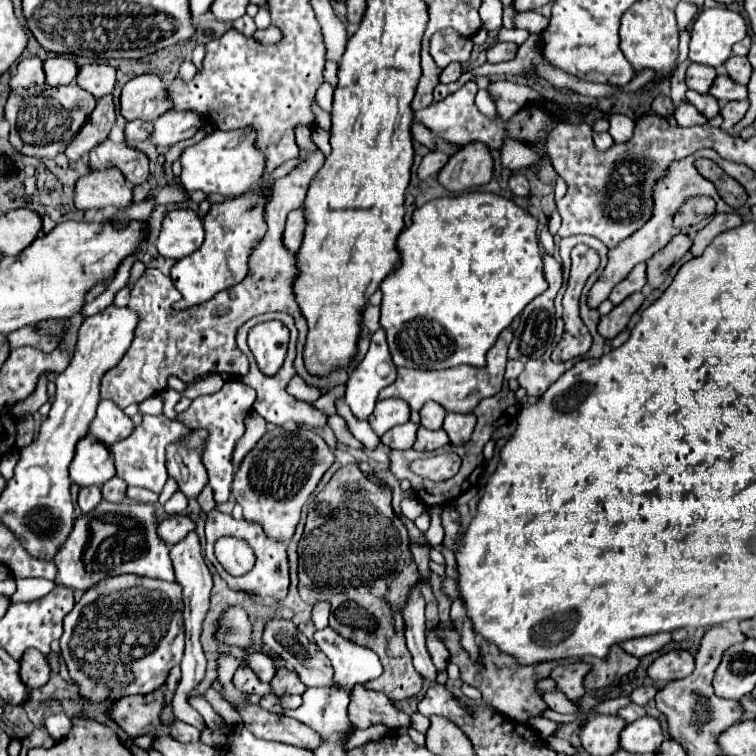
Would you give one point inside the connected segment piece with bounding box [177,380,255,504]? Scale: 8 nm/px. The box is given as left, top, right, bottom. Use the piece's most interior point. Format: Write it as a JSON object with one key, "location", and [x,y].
{"location":[222,414]}

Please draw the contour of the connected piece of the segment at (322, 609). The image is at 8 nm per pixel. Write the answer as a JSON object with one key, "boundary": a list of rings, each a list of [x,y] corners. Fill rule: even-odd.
{"boundary":[[[317,602],[317,604],[313,604],[313,610],[311,610],[311,622],[315,624],[317,630],[329,626],[329,624],[327,624],[329,614],[331,614],[331,606],[329,606],[327,602]]]}

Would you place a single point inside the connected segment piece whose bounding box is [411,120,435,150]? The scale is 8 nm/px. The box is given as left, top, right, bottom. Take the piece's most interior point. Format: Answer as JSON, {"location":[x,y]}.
{"location":[420,132]}

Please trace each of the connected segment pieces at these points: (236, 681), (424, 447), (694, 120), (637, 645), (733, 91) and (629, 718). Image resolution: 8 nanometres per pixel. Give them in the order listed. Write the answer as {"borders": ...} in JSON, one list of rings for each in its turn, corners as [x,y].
{"borders":[[[[239,668],[233,676],[233,686],[239,690],[239,692],[245,692],[245,694],[269,694],[269,684],[263,684],[249,668]]],[[[419,428],[417,432],[417,442],[415,442],[415,450],[419,452],[433,452],[443,448],[445,444],[449,444],[449,436],[445,430],[427,430],[427,428]]],[[[685,104],[685,106],[679,106],[675,112],[673,112],[673,118],[677,120],[677,124],[682,127],[697,126],[697,124],[707,124],[707,118],[703,114],[695,110],[695,106],[691,104]]],[[[655,634],[653,638],[637,638],[637,642],[625,642],[625,646],[621,646],[621,648],[625,652],[641,658],[641,656],[647,656],[651,652],[661,650],[669,642],[671,642],[671,634]]],[[[721,72],[721,74],[715,78],[715,82],[713,82],[709,94],[713,94],[721,104],[725,104],[725,102],[729,102],[729,100],[745,100],[745,98],[747,98],[747,86],[741,86],[741,84],[733,82],[733,80],[729,78],[729,74]]],[[[627,704],[625,708],[619,708],[617,716],[619,716],[619,718],[623,718],[627,724],[631,724],[631,722],[635,722],[637,718],[645,716],[645,708],[641,708],[641,706],[635,706],[635,704]]]]}

